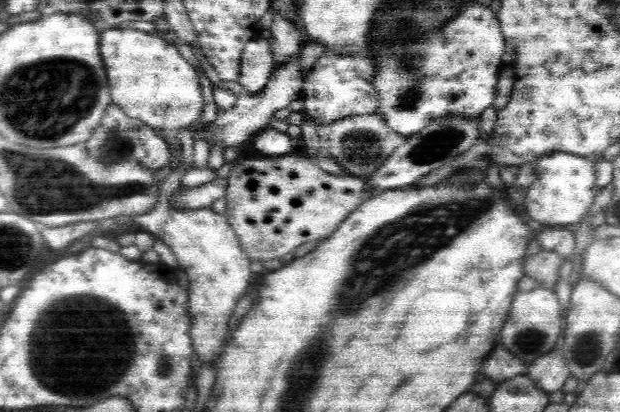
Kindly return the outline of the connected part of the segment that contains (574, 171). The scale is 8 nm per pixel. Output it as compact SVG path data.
M566 152L550 153L531 162L538 178L528 187L522 203L528 216L540 223L555 227L580 221L599 191L594 174L596 162L592 157Z

